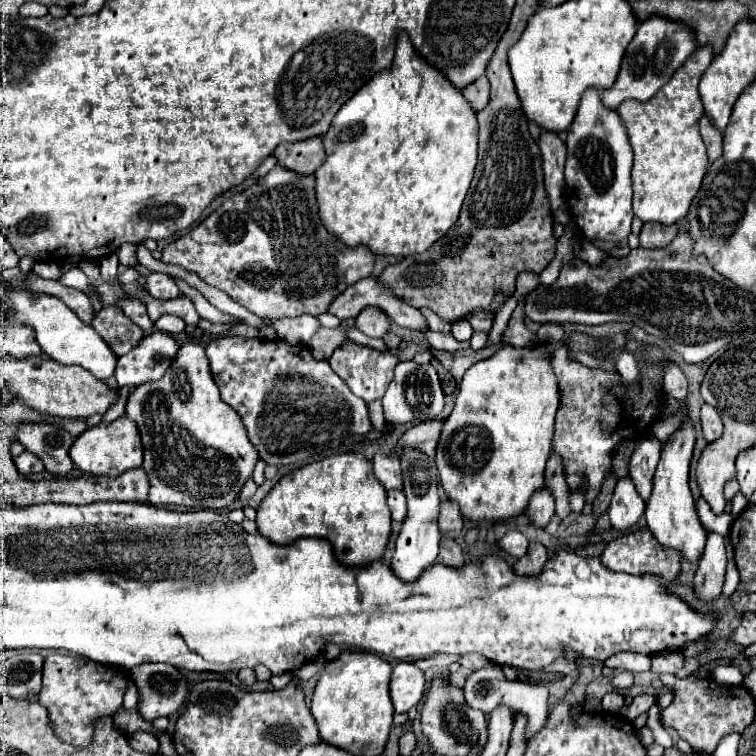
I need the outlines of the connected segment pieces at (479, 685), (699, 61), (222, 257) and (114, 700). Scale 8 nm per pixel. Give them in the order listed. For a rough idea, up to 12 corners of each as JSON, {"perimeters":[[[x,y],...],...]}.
{"perimeters":[[[500,667],[468,675],[464,699],[490,715],[528,715],[528,737],[548,719],[546,685],[508,681]],[[696,49],[646,103],[618,107],[634,215],[686,217],[708,157]],[[276,165],[162,251],[258,317],[320,315],[376,255]],[[50,653],[38,701],[78,749],[118,713],[124,669]]]}

